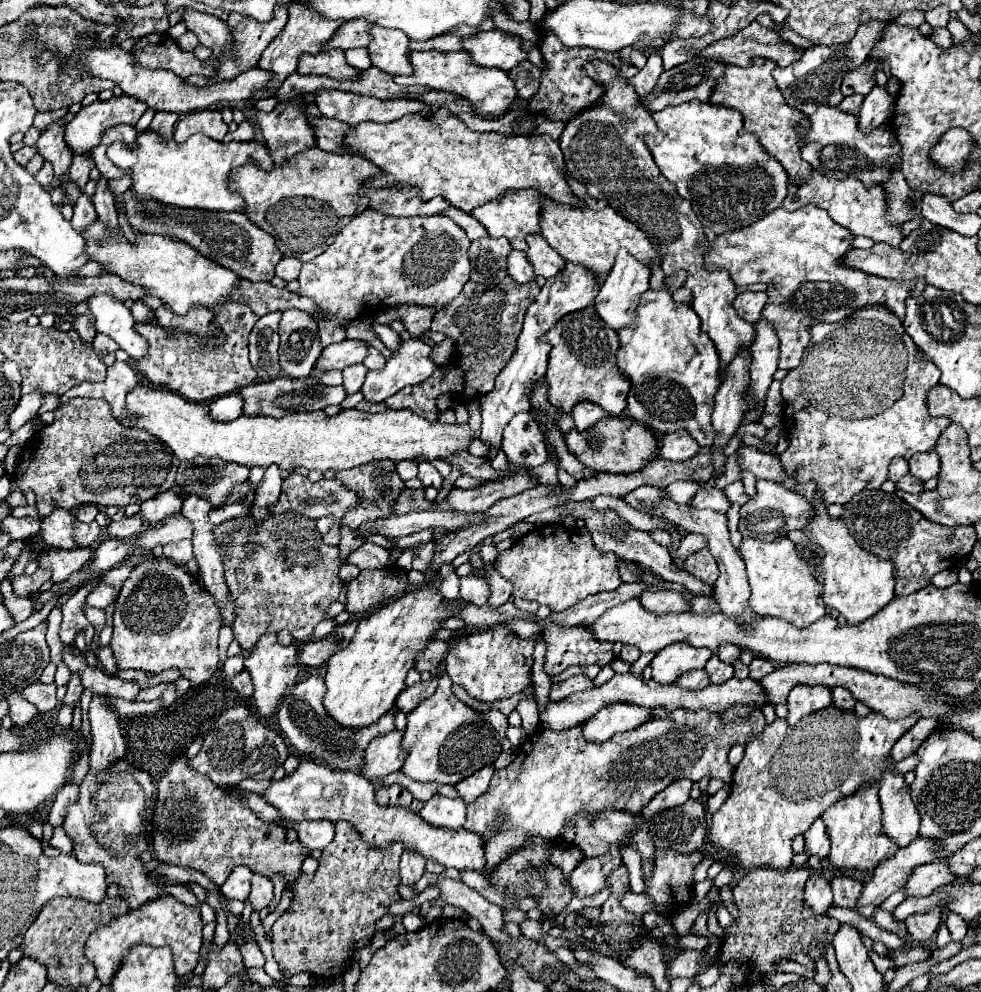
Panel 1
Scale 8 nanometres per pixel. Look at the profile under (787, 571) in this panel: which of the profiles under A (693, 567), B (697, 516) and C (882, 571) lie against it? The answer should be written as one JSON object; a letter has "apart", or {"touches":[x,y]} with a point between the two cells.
{"A":"apart","B":{"touches":[748,583]},"C":{"touches":[821,587]}}

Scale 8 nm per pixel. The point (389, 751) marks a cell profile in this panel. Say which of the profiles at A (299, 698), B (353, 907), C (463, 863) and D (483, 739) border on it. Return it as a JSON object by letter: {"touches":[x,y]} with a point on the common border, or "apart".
{"A":{"touches":[368,746]},"B":"apart","C":{"touches":[366,778]},"D":{"touches":[405,750]}}

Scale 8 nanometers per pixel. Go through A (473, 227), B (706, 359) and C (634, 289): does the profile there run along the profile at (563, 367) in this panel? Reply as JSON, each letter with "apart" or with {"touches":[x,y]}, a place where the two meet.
{"A":"apart","B":{"touches":[622,372]},"C":{"touches":[603,319]}}

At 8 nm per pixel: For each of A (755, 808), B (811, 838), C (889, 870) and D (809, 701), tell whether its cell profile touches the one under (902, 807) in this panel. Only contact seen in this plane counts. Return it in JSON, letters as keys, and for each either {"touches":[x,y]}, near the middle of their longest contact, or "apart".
{"A":{"touches":[880,774]},"B":"apart","C":{"touches":[911,841]},"D":"apart"}

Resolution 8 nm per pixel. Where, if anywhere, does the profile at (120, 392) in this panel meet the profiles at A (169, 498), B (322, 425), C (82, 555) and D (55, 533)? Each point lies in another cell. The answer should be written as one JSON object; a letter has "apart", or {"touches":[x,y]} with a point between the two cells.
{"A":"apart","B":{"touches":[124,402]},"C":"apart","D":"apart"}

